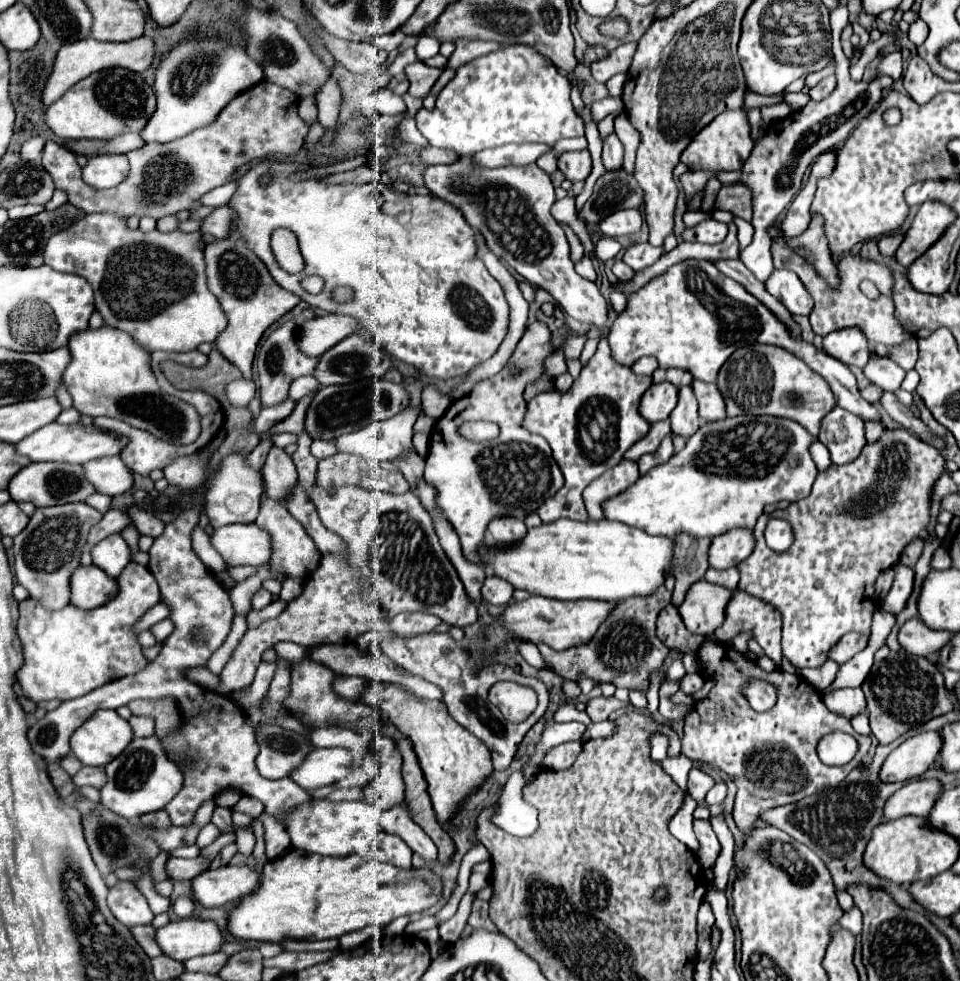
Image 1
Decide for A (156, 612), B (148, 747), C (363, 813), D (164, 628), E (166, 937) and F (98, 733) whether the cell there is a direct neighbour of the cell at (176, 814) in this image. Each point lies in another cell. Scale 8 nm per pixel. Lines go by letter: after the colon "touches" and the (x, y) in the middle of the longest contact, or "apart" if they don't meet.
A: touches (169, 607)
B: touches (177, 768)
C: touches (296, 807)
D: touches (173, 629)
E: apart
F: touches (84, 722)

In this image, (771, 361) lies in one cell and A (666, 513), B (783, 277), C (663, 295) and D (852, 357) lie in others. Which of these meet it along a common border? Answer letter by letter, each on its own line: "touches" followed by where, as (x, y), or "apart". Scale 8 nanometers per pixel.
A: touches (777, 416)
B: apart
C: touches (790, 353)
D: apart

